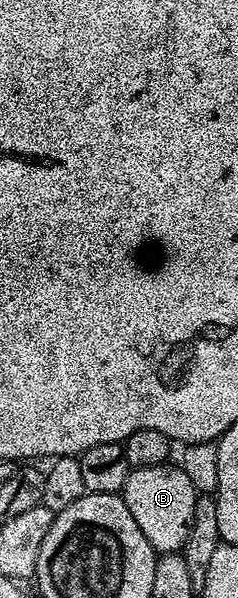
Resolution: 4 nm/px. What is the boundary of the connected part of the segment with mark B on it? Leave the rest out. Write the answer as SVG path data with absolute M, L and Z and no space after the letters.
M167 463L156 467L131 469L120 496L124 499L128 511L132 511L136 527L144 531L144 539L152 543L154 550L159 554L176 553L181 550L183 543L188 539L192 515L196 511L199 498L192 479L184 475L181 467Z

